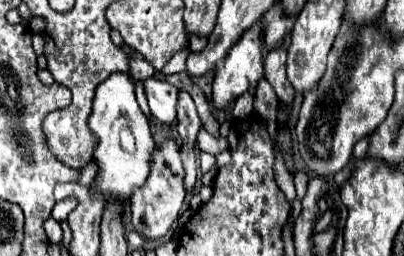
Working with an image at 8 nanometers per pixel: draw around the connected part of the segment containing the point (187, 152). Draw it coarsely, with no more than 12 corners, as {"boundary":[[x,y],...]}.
{"boundary":[[188,92],[178,94],[178,134],[188,190],[196,182],[200,118]]}

